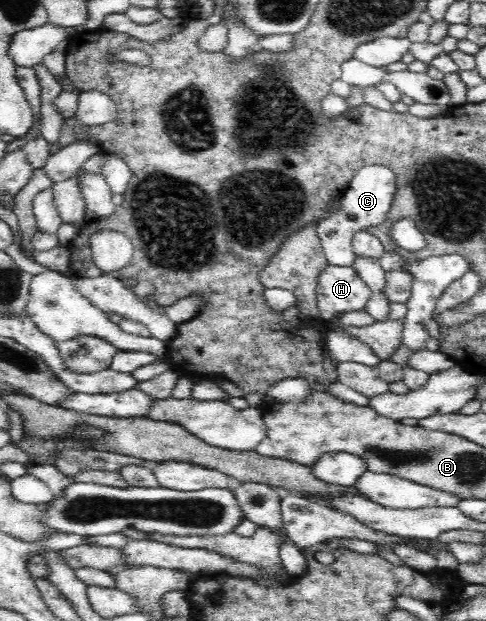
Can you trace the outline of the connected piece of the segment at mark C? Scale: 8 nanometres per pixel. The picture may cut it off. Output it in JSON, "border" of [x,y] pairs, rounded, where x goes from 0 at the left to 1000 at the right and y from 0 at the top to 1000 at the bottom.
{"border":[[[786,266],[751,267],[722,288],[714,306],[702,316],[698,335],[687,345],[652,362],[652,378],[663,393],[677,427],[724,428],[733,409],[724,401],[724,383],[755,364],[780,364],[800,348],[815,301],[815,280]]]}

